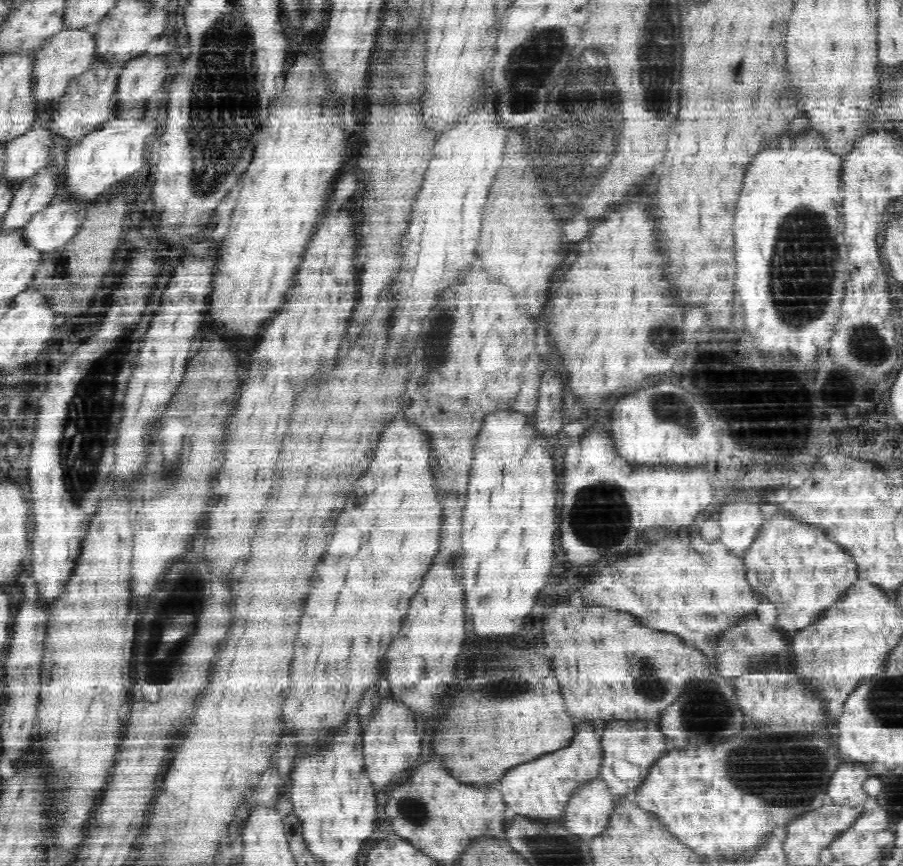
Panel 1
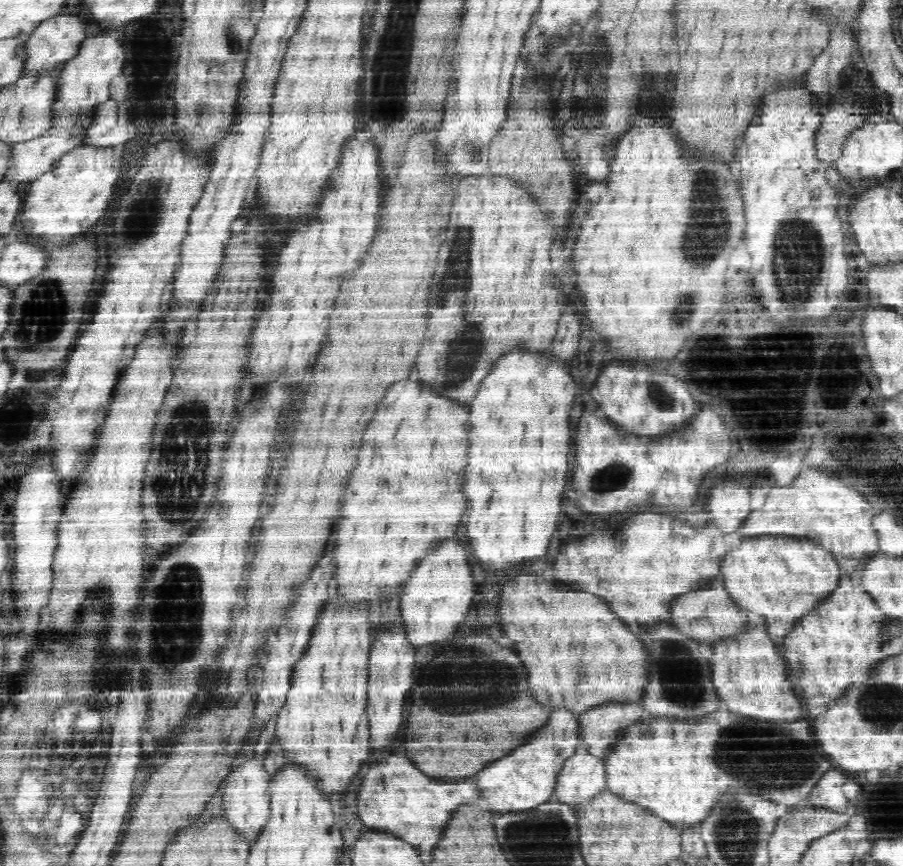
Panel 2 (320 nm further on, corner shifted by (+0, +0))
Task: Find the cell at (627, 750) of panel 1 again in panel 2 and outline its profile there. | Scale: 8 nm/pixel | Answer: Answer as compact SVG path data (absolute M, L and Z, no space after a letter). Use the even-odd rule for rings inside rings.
M602 706L578 714L582 738L592 756L604 758L623 740L622 731L644 720L643 706Z

